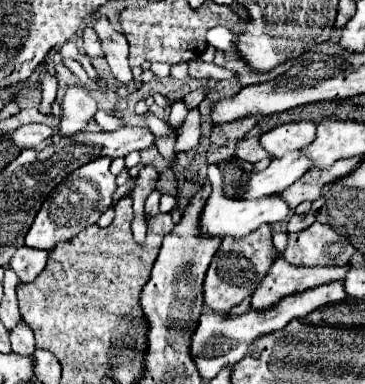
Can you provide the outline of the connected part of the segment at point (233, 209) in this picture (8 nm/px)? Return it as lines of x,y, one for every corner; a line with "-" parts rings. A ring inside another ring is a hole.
210,164
207,168
207,179
212,183
212,195
208,197
202,213
200,213
200,233
204,237
234,237
240,239
244,235
254,233
260,225
264,223
278,223
288,217
290,209
288,205
278,197
262,197
262,199
252,199
252,201
242,201
242,199
230,199
222,193
222,175
217,164

